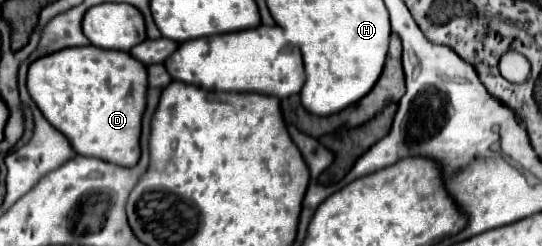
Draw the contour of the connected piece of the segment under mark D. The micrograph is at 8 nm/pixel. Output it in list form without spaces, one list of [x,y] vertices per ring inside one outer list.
[[[94,45],[68,47],[36,59],[26,77],[26,89],[46,121],[70,141],[78,155],[96,157],[120,167],[132,167],[140,159],[140,121],[146,107],[146,67],[124,51],[106,51]]]

